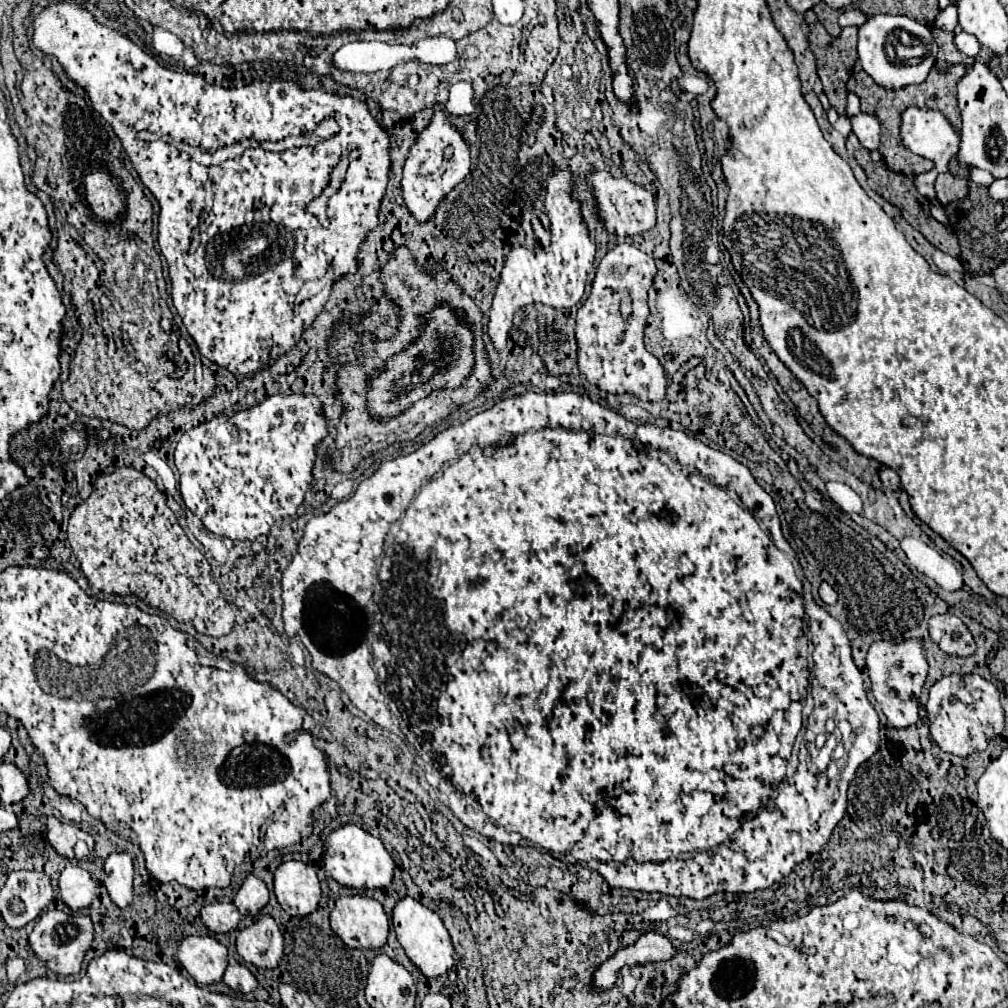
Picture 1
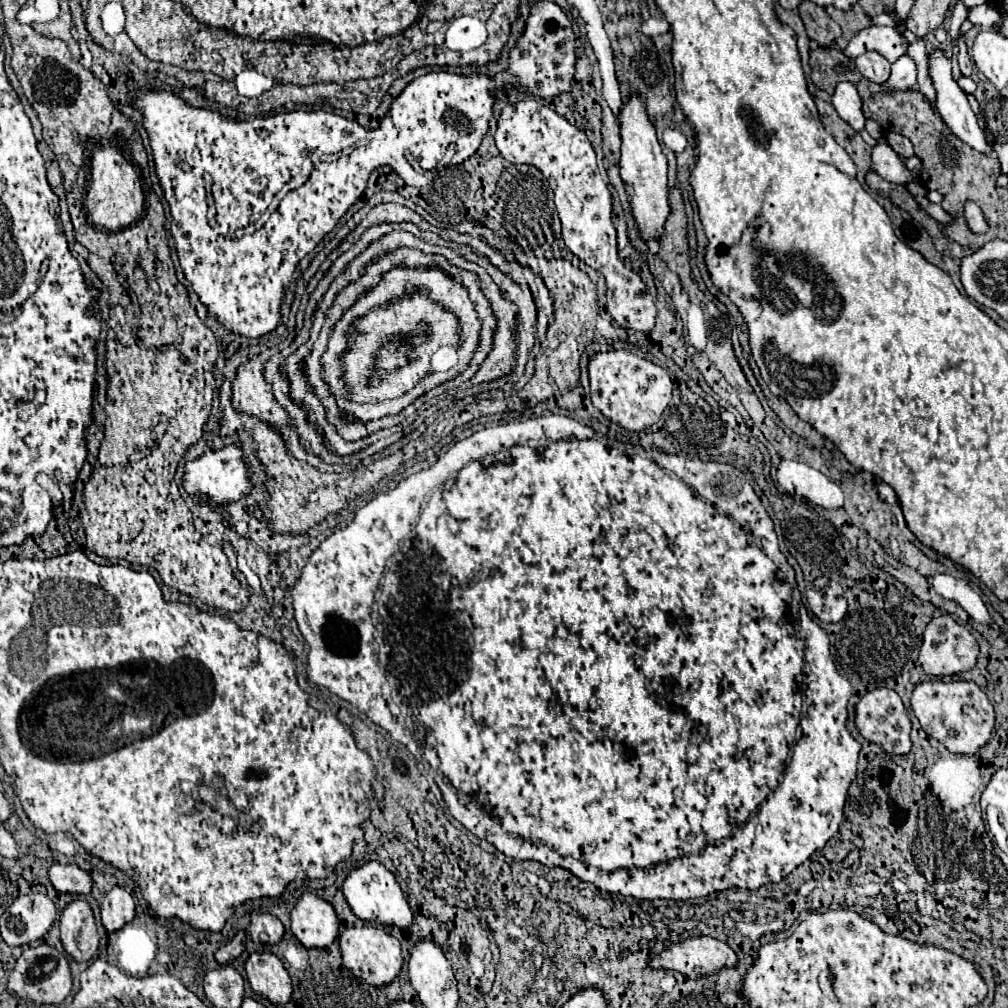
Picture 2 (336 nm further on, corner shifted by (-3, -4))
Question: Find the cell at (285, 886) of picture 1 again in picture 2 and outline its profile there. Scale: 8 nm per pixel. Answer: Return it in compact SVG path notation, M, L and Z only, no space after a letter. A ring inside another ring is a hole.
M303 894L291 912L291 932L305 948L329 948L339 936L339 920L329 902Z

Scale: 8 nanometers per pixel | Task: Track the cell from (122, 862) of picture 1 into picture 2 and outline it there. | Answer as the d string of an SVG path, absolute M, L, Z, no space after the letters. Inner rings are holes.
M117 886L105 894L101 904L101 922L107 932L121 930L133 918L135 918L135 902L127 890Z

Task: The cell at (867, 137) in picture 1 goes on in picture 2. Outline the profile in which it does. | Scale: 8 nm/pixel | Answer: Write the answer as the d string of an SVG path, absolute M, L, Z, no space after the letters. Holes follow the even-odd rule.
M881 140L873 148L873 172L877 172L883 180L893 182L893 184L907 184L907 182L915 180L907 172L907 168L903 166L903 162L895 154L895 150L885 140Z

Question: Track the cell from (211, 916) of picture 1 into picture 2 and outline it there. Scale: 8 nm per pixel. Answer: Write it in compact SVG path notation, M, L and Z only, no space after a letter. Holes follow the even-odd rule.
M237 932L235 938L233 938L229 944L221 946L221 948L215 952L215 960L225 966L227 962L239 958L239 956L243 954L243 950L245 950L245 932Z

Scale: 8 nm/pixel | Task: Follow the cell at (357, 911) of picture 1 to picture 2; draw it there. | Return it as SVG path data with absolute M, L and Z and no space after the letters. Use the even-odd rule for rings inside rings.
M355 926L343 932L341 940L341 954L343 954L343 966L357 978L363 978L371 986L387 986L391 984L397 974L401 972L403 966L403 956L401 956L401 944L395 936L389 936L383 928L375 926Z

